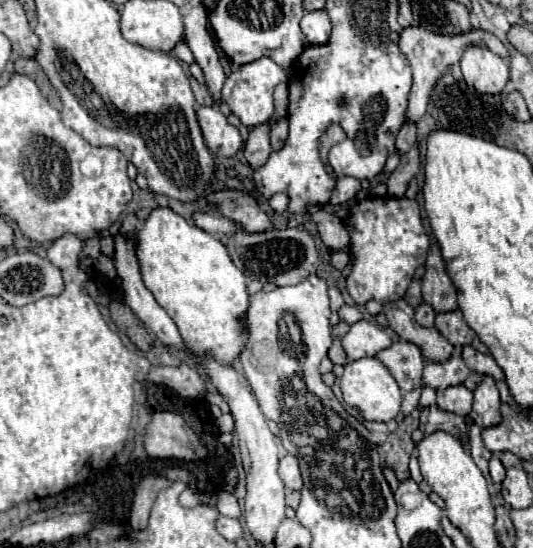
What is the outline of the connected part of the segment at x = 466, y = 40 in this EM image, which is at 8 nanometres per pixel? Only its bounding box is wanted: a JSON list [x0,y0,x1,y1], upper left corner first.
[399,27,509,123]

